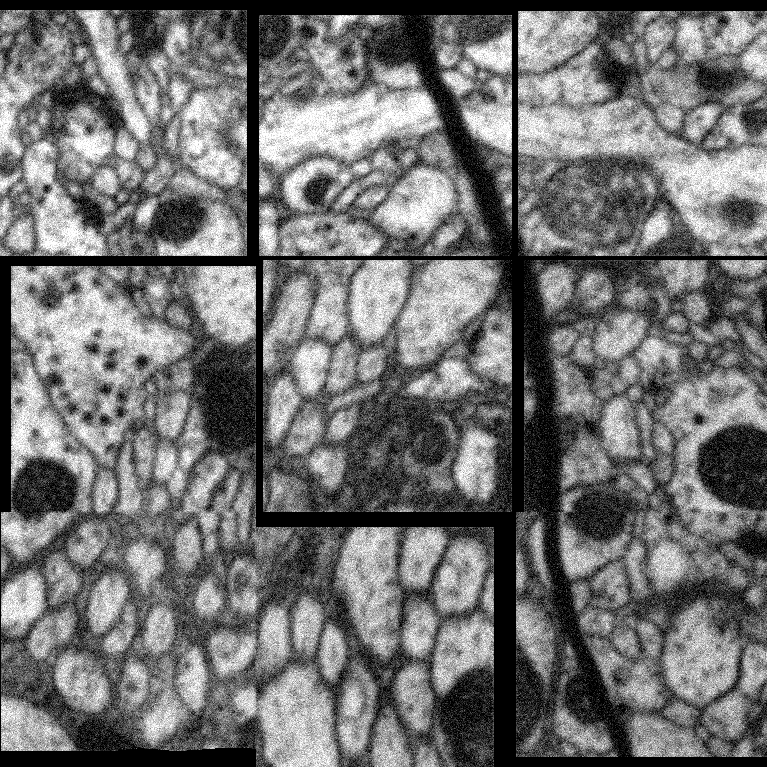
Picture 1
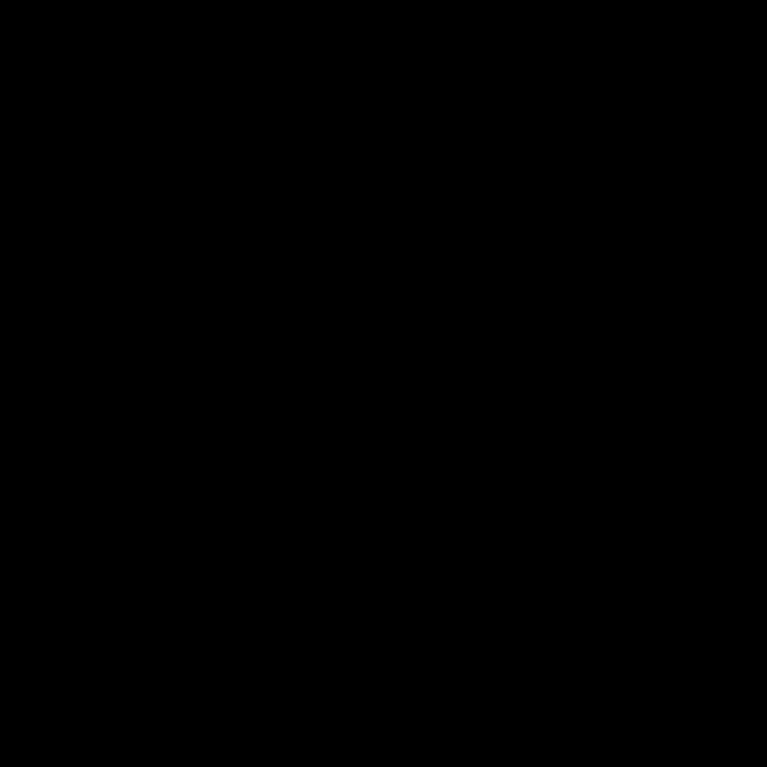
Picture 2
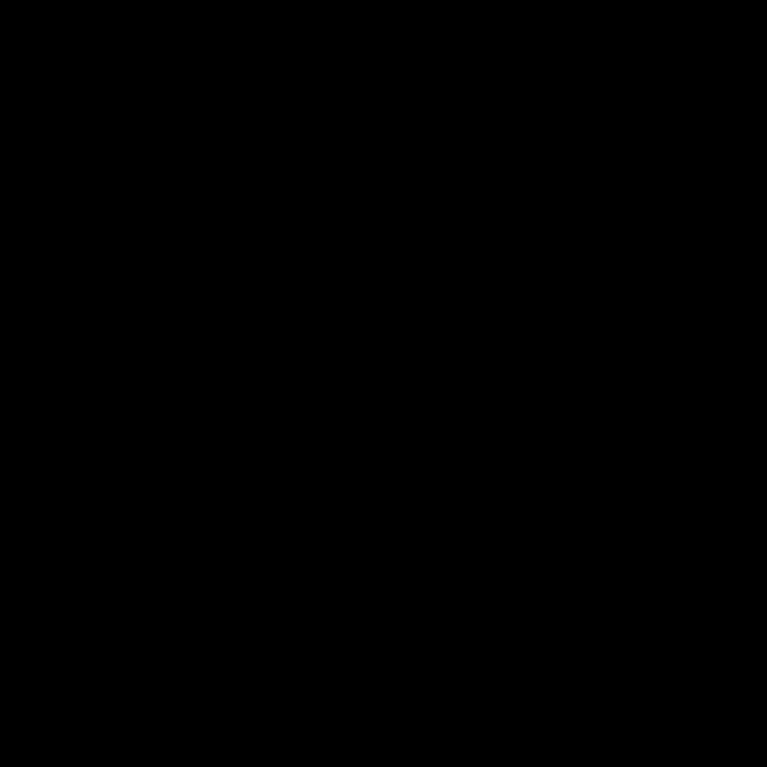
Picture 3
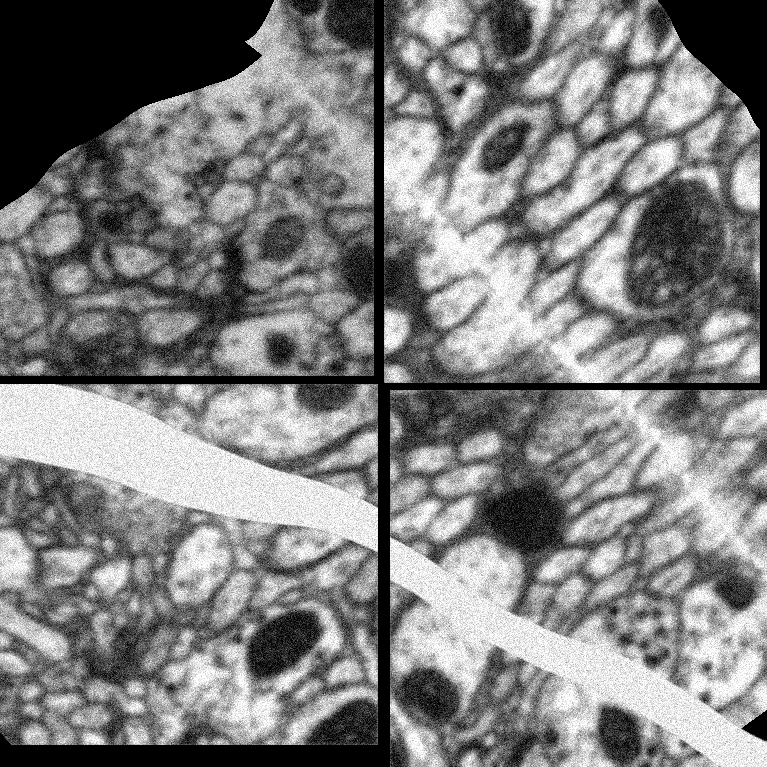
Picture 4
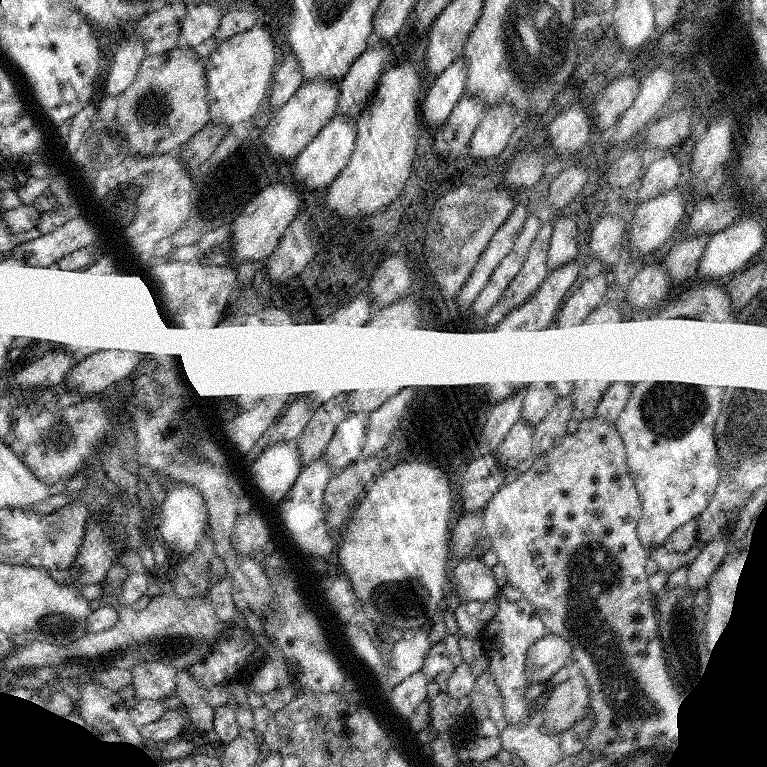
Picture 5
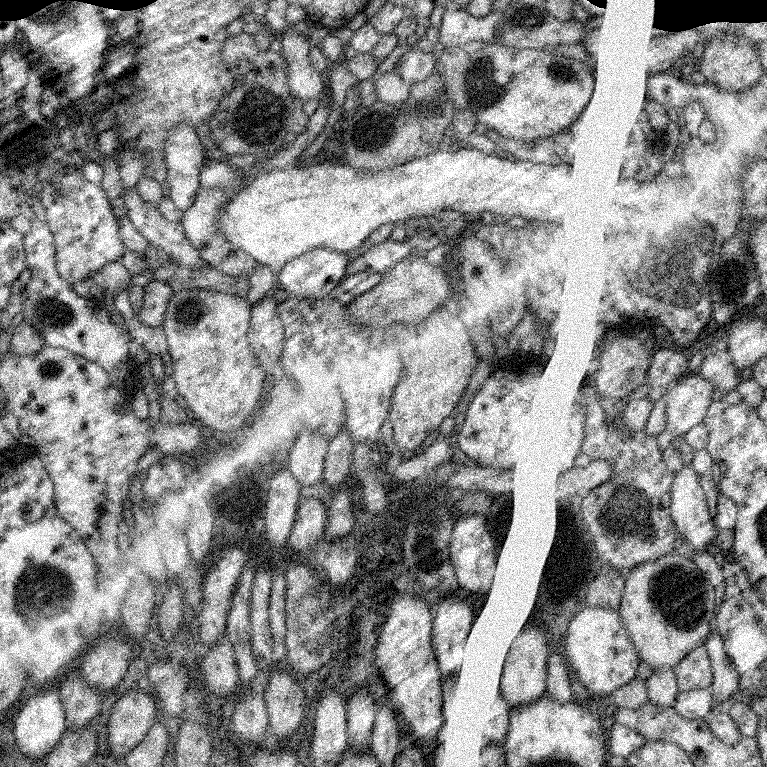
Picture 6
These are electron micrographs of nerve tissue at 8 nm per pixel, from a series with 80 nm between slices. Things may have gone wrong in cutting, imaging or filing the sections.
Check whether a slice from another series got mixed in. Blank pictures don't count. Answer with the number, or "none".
none

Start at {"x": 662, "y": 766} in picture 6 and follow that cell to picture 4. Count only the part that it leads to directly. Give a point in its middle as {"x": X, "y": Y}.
{"x": 442, "y": 19}

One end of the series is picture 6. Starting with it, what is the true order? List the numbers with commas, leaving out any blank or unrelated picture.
6, 1, 5, 4

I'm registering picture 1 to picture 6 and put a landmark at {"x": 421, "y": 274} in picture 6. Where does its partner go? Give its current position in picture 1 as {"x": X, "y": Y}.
{"x": 440, "y": 194}

